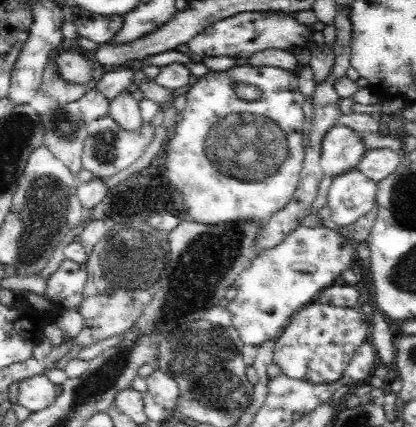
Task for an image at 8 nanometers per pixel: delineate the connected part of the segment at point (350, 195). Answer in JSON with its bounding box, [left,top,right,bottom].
[326,167,377,227]

